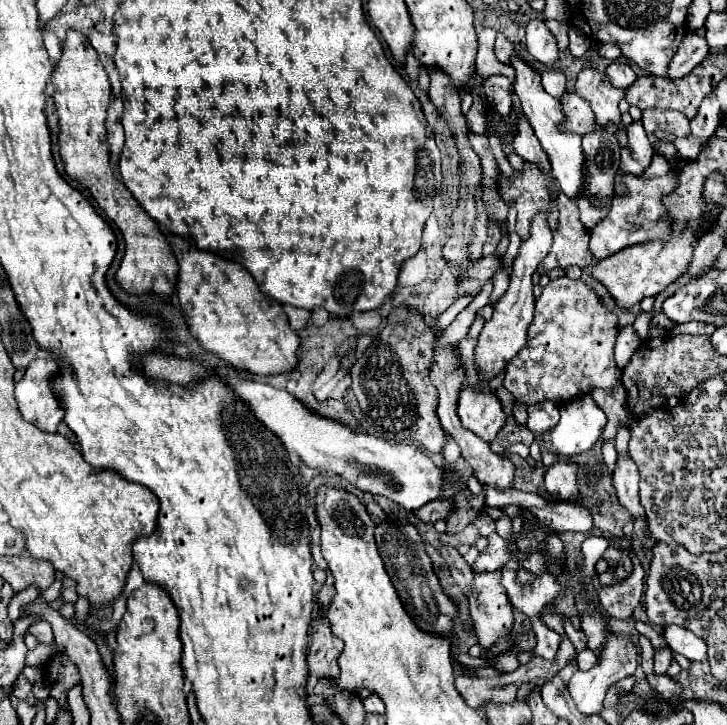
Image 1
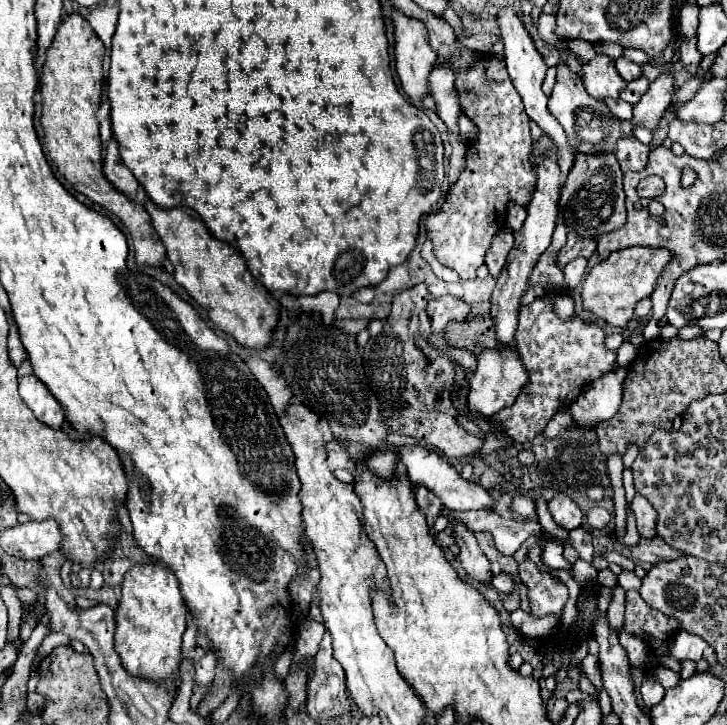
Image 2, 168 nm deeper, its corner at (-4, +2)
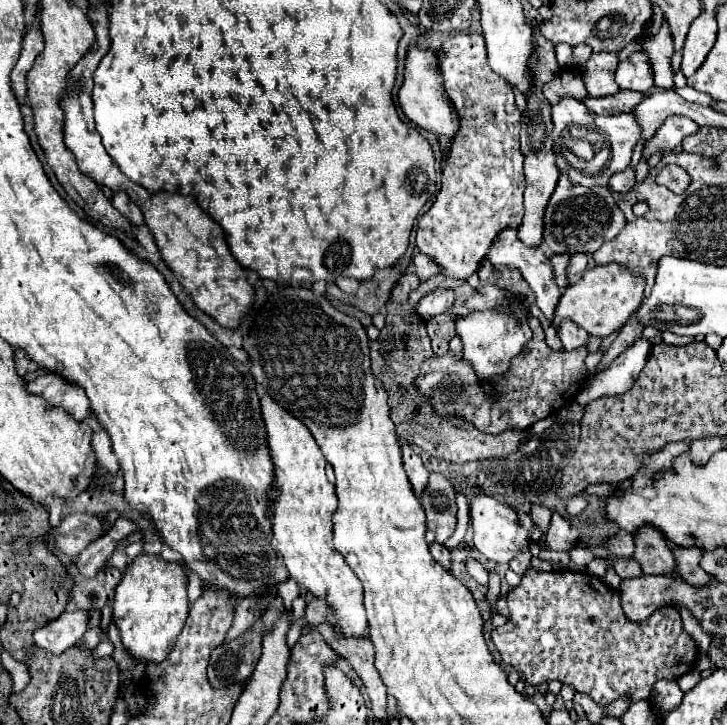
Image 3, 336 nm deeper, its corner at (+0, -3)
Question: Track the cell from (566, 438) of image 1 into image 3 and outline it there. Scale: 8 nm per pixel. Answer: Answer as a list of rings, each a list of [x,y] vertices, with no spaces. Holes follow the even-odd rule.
[[[639,339],[635,345],[623,351],[605,371],[591,375],[581,387],[575,401],[579,405],[587,405],[599,397],[613,397],[629,391],[637,375],[645,367],[649,349],[651,349],[651,343],[647,339]]]

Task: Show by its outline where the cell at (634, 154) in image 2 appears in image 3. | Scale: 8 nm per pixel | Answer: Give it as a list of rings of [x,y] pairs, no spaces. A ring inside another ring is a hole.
[[[629,165],[625,171],[619,171],[615,173],[611,179],[609,179],[609,187],[611,191],[615,193],[625,193],[629,191],[631,187],[635,185],[635,169]]]

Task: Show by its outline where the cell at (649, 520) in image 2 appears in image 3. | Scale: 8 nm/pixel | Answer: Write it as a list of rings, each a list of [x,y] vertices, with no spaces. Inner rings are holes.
[[[643,525],[635,531],[635,553],[633,557],[641,563],[643,573],[655,575],[673,575],[675,559],[661,531],[655,531],[653,525]]]

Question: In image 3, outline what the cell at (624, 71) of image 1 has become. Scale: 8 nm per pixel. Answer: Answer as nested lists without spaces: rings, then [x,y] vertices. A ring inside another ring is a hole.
[[[637,51],[619,63],[615,71],[615,81],[621,89],[633,89],[647,93],[653,87],[653,71],[645,53]]]

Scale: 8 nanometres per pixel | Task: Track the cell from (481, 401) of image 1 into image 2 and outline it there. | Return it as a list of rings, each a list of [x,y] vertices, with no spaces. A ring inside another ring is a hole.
[[[499,346],[495,350],[481,350],[477,356],[477,366],[473,374],[469,374],[469,394],[467,394],[467,404],[473,412],[479,412],[485,418],[491,418],[497,414],[501,408],[513,406],[517,396],[521,394],[529,374],[517,354],[515,346]]]

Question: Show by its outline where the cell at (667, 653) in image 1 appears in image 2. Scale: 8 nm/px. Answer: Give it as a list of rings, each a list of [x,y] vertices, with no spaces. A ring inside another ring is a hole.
[[[645,678],[645,680],[643,680],[641,696],[643,696],[643,704],[645,704],[645,708],[655,706],[657,702],[661,702],[663,694],[665,694],[665,688],[663,688],[659,682],[655,682],[653,678]]]

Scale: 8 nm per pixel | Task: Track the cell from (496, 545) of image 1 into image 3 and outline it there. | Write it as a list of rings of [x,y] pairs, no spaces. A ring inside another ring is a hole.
[[[489,573],[489,591],[485,595],[485,599],[489,601],[491,609],[493,609],[493,601],[499,597],[501,593],[501,577],[497,573]]]

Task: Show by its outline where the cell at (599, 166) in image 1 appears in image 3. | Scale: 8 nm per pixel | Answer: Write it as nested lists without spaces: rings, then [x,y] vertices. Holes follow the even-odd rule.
[[[563,173],[559,177],[559,183],[551,195],[549,207],[545,209],[545,245],[551,253],[595,253],[603,243],[615,239],[621,229],[625,227],[625,215],[615,203],[615,195],[609,187],[581,187],[569,181],[569,177]]]

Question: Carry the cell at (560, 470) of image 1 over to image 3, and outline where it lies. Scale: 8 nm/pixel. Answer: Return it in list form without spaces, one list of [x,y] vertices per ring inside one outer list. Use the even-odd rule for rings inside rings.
[[[553,513],[549,529],[547,529],[547,537],[545,537],[545,547],[547,549],[555,549],[555,551],[567,551],[571,549],[577,541],[579,541],[579,533],[573,531],[573,525],[561,515],[561,513]]]

